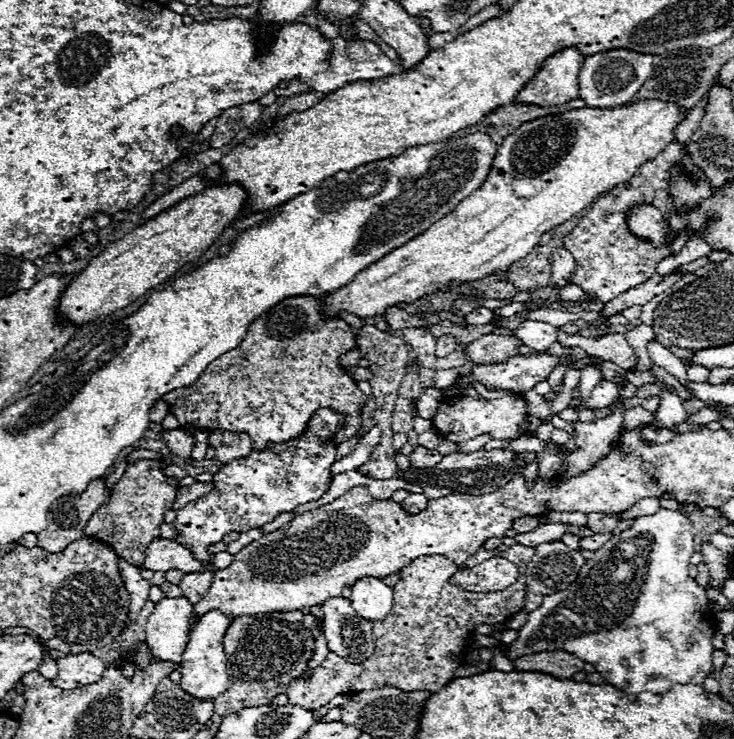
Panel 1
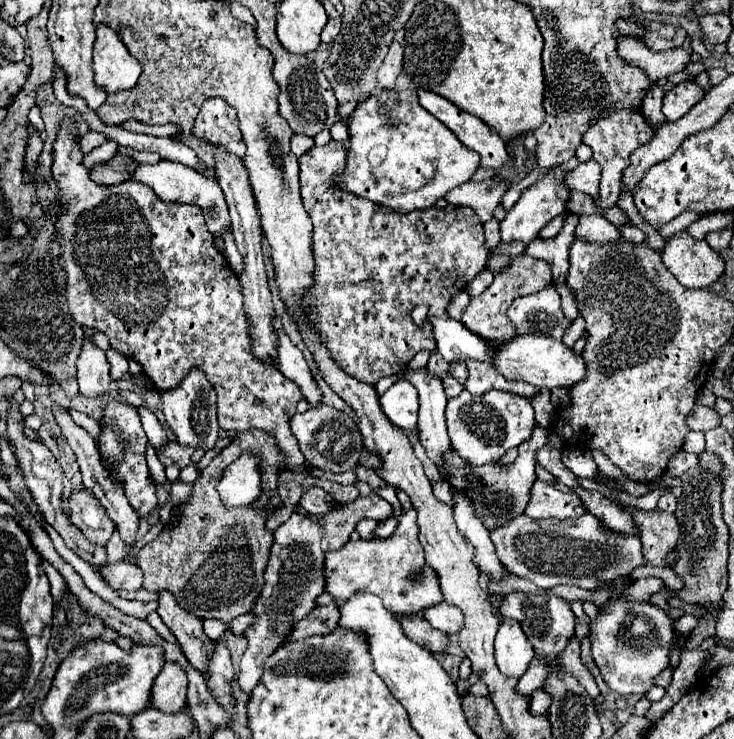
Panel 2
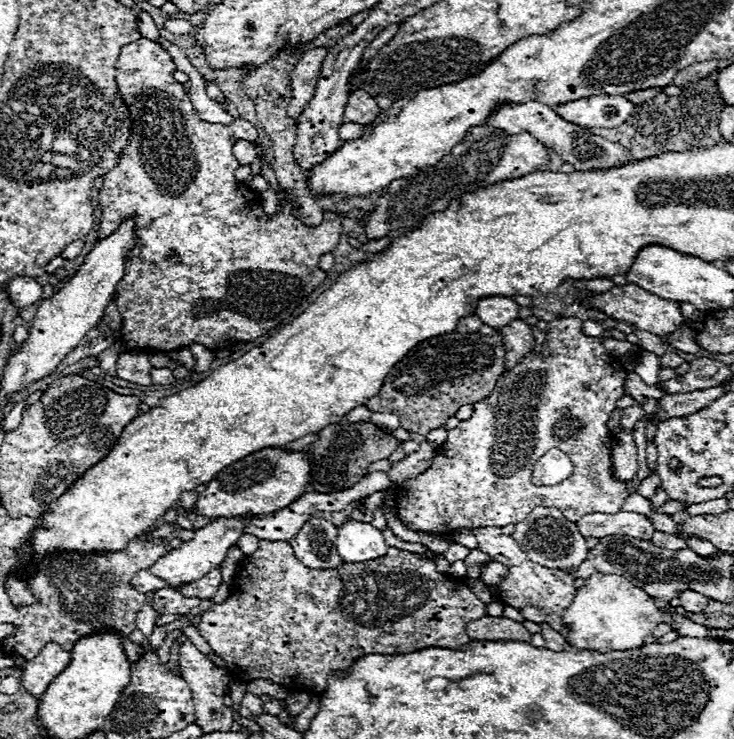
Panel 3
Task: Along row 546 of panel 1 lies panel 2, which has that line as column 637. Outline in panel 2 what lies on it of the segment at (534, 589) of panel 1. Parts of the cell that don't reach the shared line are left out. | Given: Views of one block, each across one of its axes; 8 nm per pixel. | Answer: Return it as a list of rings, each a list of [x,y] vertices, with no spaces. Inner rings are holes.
[[[522,514],[494,530],[492,542],[496,556],[510,574],[528,578],[546,590],[558,584],[576,584],[584,590],[596,590],[602,584],[612,584],[616,578],[630,576],[632,570],[646,564],[638,536],[608,530],[592,514],[560,522],[532,520]]]

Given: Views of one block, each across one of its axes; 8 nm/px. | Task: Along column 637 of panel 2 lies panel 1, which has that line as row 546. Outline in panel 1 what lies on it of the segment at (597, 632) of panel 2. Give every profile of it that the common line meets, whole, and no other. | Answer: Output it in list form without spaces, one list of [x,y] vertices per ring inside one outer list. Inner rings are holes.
[[[660,508],[654,516],[640,516],[634,520],[634,524],[616,534],[612,540],[608,540],[602,548],[598,548],[594,552],[594,558],[586,560],[586,564],[582,566],[582,572],[578,576],[578,580],[574,584],[570,584],[566,590],[550,594],[544,598],[544,602],[540,604],[540,608],[536,608],[534,612],[530,612],[528,622],[522,626],[522,630],[518,630],[518,640],[510,644],[508,654],[510,658],[518,658],[524,654],[532,654],[532,652],[542,652],[542,650],[566,650],[574,656],[578,656],[580,660],[590,662],[596,672],[600,672],[608,684],[616,686],[618,690],[626,690],[630,688],[630,694],[640,694],[640,692],[652,692],[652,694],[662,694],[666,692],[672,684],[702,684],[704,678],[710,674],[712,670],[712,636],[714,636],[714,616],[708,616],[708,598],[706,598],[706,590],[688,576],[688,566],[690,566],[690,556],[694,554],[694,534],[692,534],[692,524],[690,520],[674,510],[666,510]]]

